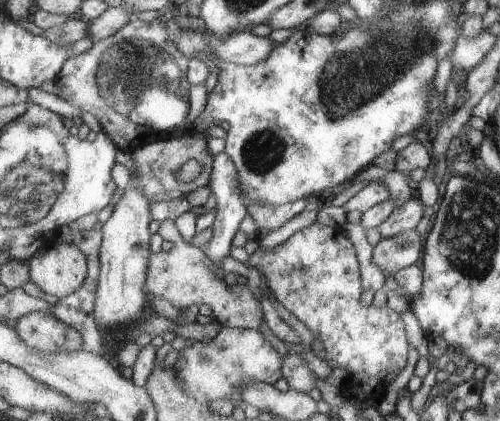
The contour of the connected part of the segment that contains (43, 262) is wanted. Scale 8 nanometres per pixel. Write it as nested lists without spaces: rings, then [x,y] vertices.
[[[57,242],[49,248],[39,250],[28,260],[30,279],[46,294],[60,298],[73,294],[88,278],[88,256],[73,243]]]

